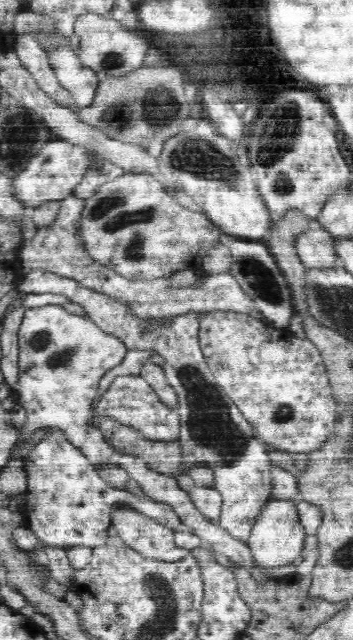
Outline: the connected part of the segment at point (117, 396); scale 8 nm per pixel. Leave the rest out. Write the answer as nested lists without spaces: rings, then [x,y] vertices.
[[[123,374],[115,377],[111,386],[97,402],[95,412],[98,416],[111,417],[121,424],[137,429],[146,439],[152,441],[173,442],[177,441],[180,435],[180,412],[178,407],[173,407],[173,405],[161,401],[161,397],[141,375]]]

